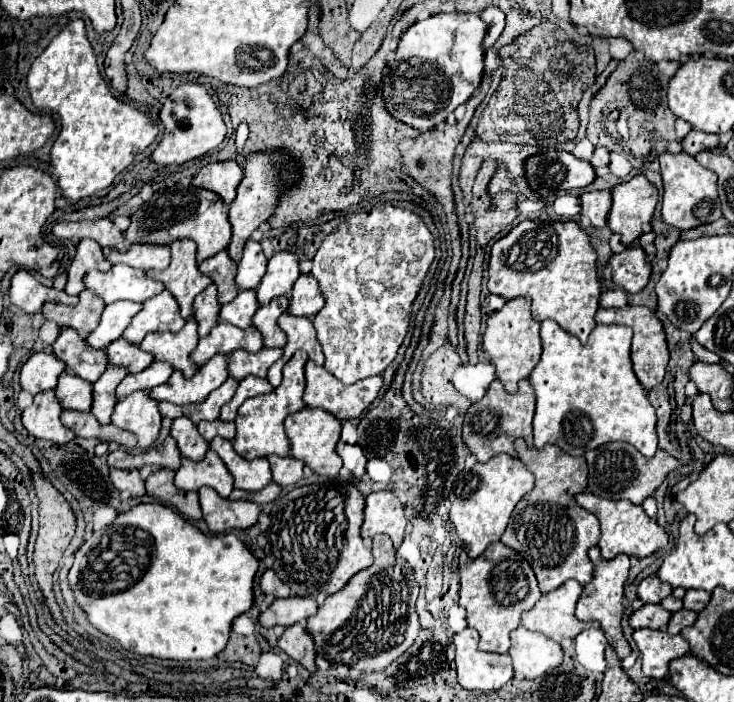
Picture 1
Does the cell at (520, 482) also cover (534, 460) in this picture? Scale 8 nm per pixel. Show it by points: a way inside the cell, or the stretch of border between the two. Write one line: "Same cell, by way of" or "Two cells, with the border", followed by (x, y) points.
Two cells, with the border (503, 535), (519, 500), (522, 500), (535, 487), (533, 473), (527, 470), (527, 467), (518, 457)

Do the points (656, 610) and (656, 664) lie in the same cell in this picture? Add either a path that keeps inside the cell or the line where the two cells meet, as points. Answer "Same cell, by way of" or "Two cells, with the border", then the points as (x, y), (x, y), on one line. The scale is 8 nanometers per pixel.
Two cells, with the border (634, 630), (638, 630), (639, 628), (652, 628), (657, 630), (666, 629)

